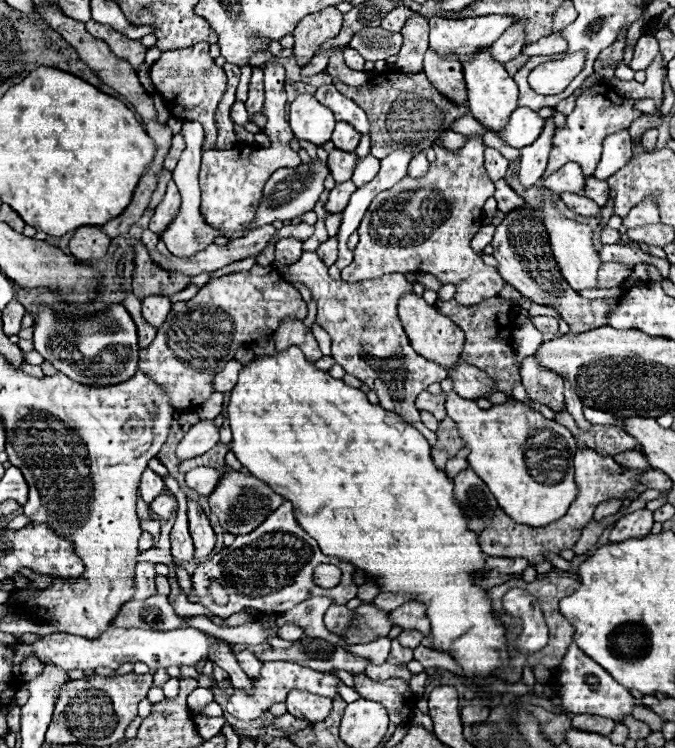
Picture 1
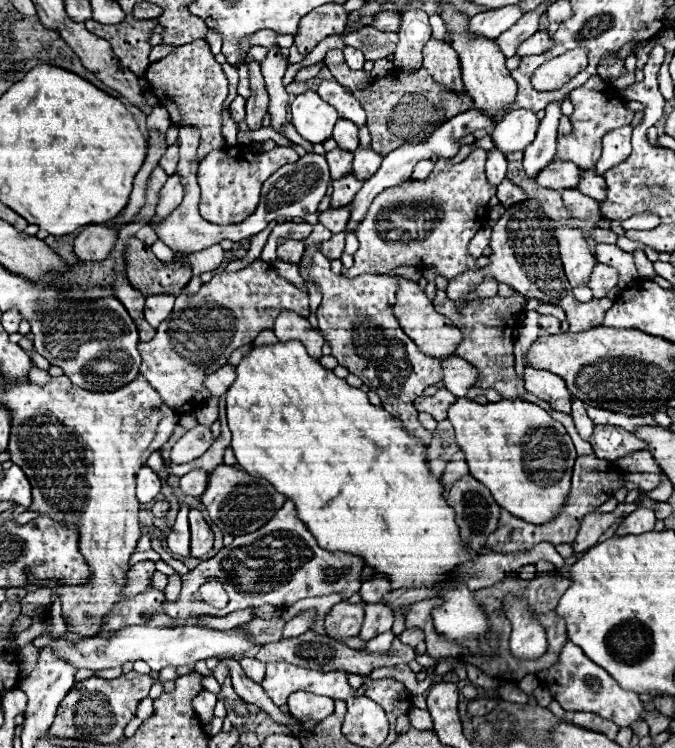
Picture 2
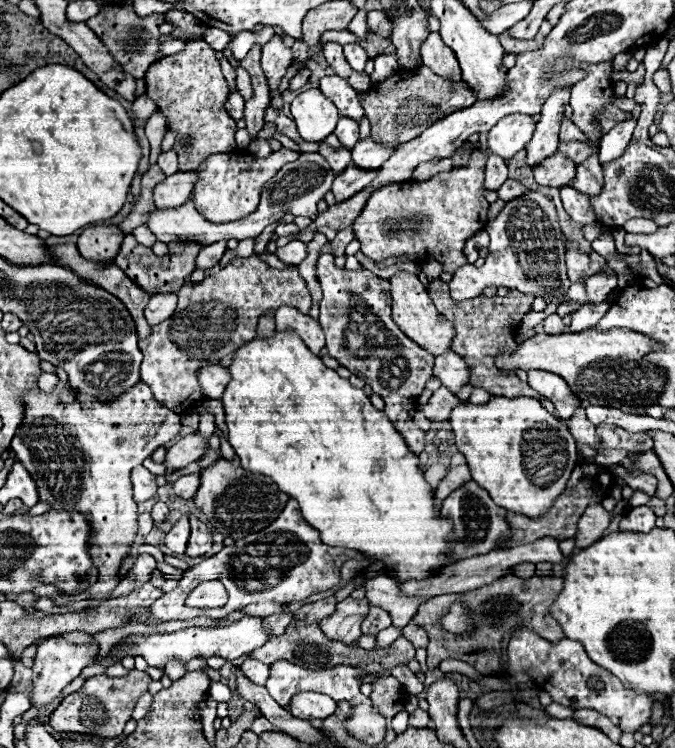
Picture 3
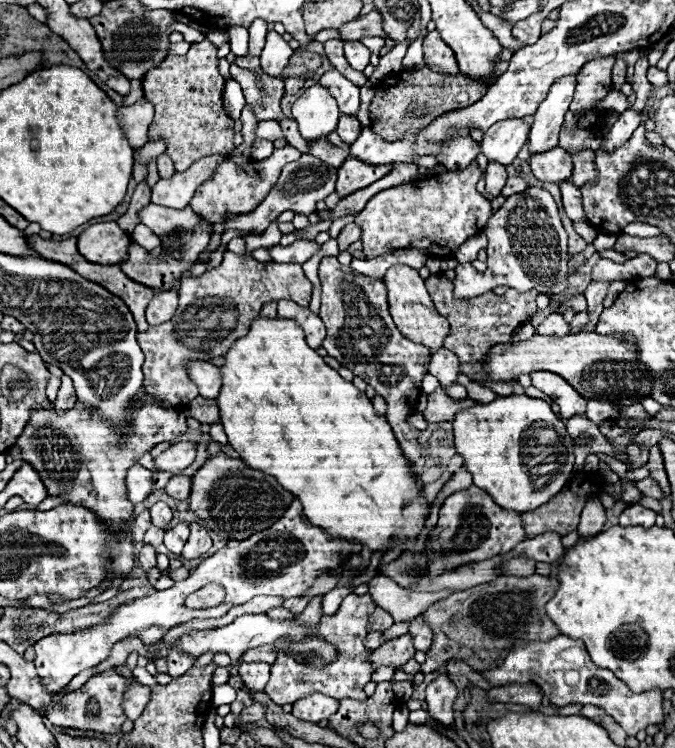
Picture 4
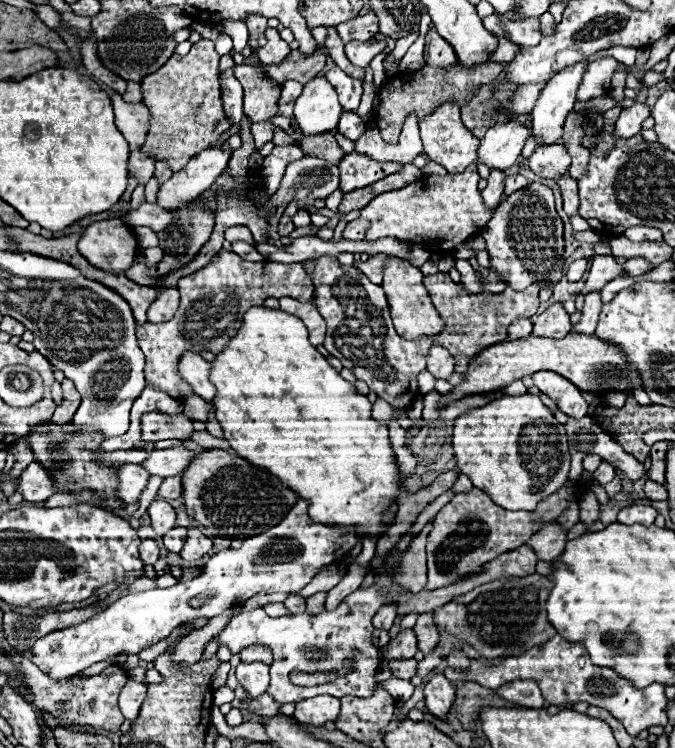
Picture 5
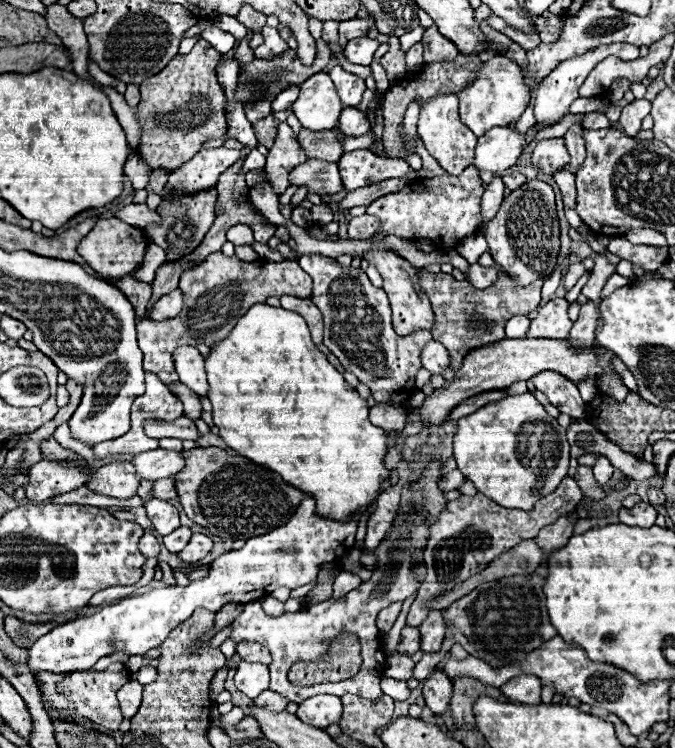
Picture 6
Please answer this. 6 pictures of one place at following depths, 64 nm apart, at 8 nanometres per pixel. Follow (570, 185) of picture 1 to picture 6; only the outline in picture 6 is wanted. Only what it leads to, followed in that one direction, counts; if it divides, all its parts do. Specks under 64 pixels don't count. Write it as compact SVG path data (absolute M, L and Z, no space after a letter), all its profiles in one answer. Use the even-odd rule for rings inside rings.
M546 138L536 144L532 150L532 164L546 174L554 174L554 170L564 168L570 162L566 146L562 138Z

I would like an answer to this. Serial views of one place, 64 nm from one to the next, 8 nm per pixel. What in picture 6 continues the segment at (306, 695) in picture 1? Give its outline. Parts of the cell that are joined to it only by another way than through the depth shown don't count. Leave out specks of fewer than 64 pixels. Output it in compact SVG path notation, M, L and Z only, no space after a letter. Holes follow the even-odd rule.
M318 694L304 700L296 712L302 722L318 728L328 728L330 724L338 724L342 718L342 702L332 694Z

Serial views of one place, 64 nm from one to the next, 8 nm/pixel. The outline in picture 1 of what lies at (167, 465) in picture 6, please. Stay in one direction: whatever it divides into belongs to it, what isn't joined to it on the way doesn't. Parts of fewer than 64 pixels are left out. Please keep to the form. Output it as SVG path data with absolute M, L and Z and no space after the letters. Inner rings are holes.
M212 420L198 422L180 440L180 444L176 448L176 458L190 460L190 458L202 456L204 452L214 448L216 442L218 442L218 428L214 426L214 422Z

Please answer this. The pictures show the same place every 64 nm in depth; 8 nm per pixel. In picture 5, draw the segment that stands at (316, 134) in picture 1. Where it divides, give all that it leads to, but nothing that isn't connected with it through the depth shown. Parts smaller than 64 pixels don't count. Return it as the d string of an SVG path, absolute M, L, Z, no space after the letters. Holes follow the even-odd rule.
M316 76L304 84L294 104L294 116L304 134L324 134L338 126L342 106L336 90L324 76Z

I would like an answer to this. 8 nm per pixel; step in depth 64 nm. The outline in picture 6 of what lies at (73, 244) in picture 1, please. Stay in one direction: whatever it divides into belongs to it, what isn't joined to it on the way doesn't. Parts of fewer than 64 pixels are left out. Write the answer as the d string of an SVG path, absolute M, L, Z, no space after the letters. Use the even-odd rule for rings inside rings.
M108 218L108 220L98 220L94 228L82 238L78 244L78 254L90 264L90 268L104 280L118 280L128 276L132 270L142 268L144 254L148 248L148 240L144 236L142 228L130 226L118 218Z

